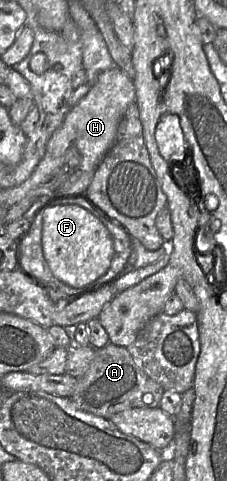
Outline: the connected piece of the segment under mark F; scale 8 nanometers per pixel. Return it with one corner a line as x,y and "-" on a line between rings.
56,204
42,213
41,247
53,276
61,282
83,288
109,269
114,248
112,237
102,221
88,209
75,204

